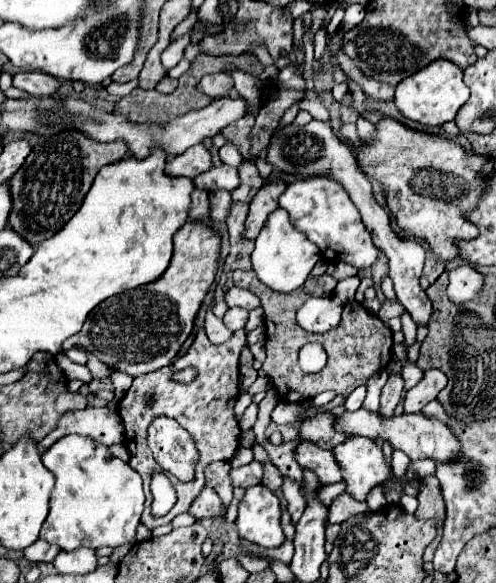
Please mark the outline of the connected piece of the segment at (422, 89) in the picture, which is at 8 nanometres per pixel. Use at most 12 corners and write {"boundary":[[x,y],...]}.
{"boundary":[[433,61],[403,79],[397,109],[441,127],[469,99],[463,71]]}

